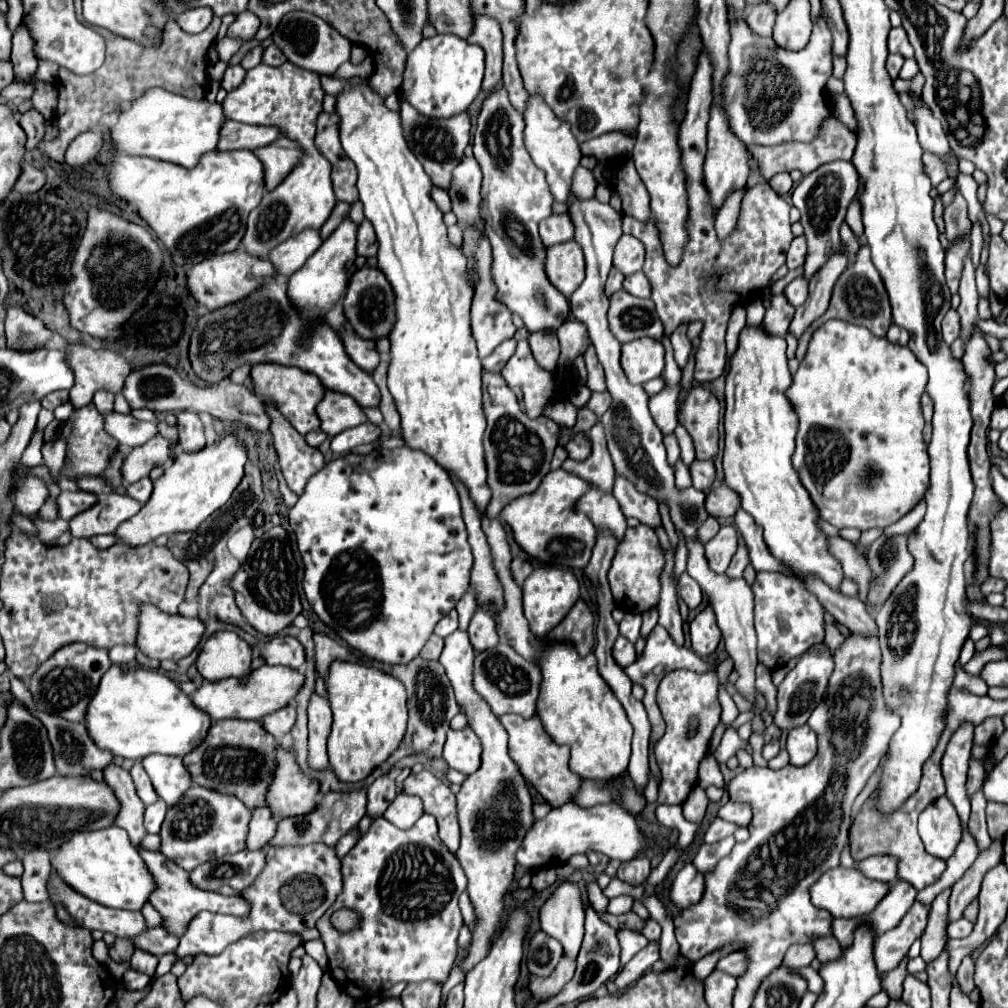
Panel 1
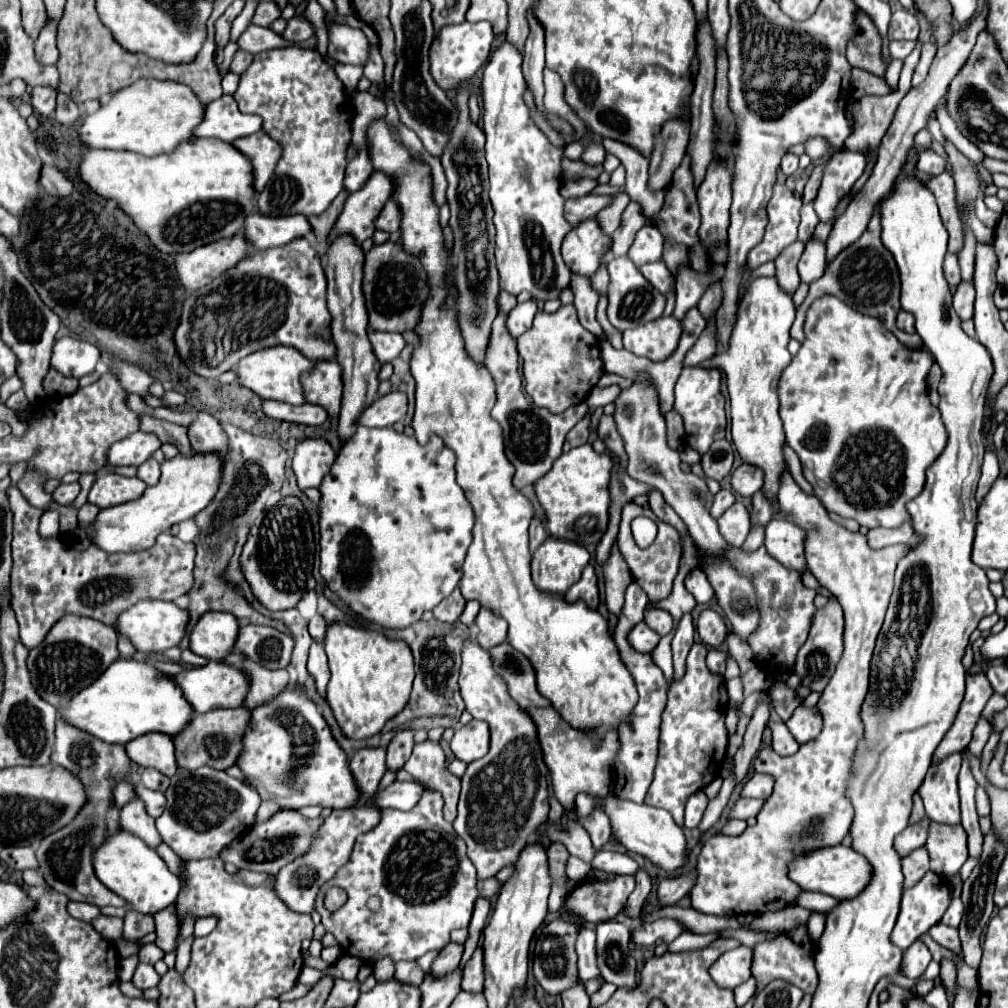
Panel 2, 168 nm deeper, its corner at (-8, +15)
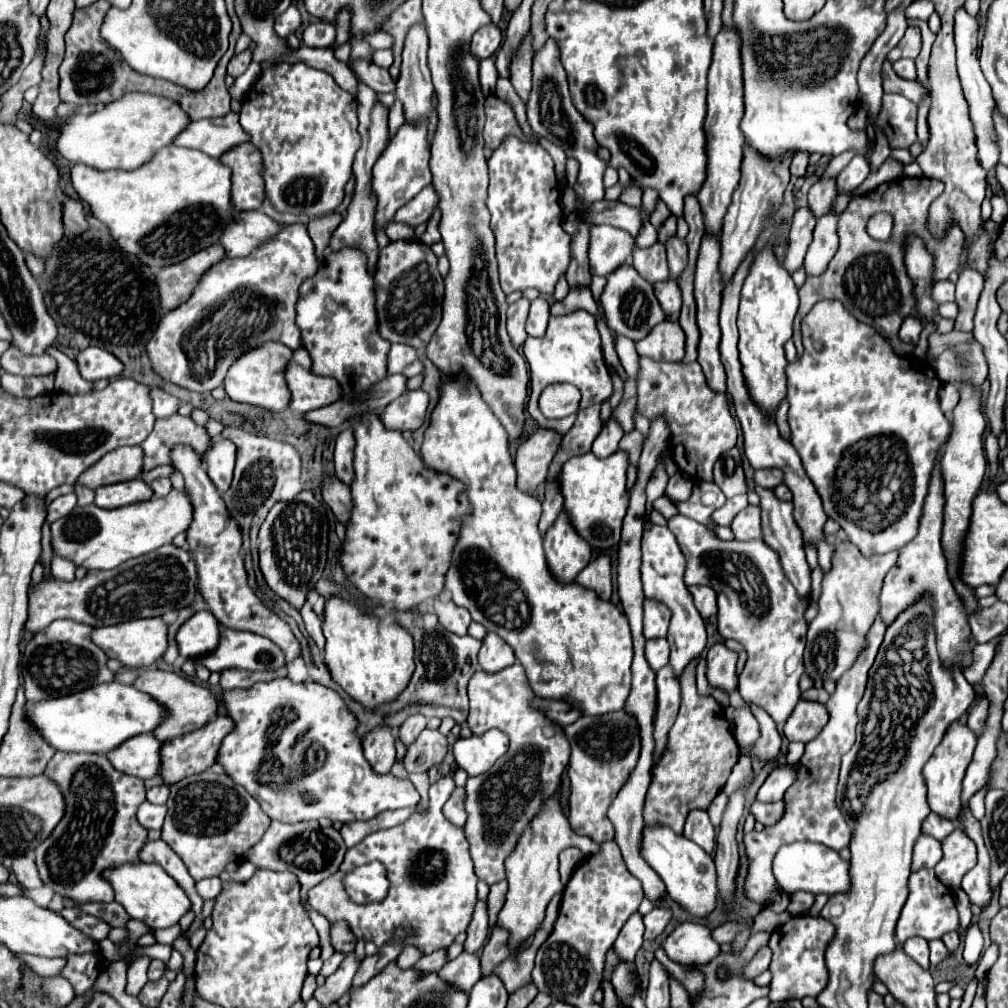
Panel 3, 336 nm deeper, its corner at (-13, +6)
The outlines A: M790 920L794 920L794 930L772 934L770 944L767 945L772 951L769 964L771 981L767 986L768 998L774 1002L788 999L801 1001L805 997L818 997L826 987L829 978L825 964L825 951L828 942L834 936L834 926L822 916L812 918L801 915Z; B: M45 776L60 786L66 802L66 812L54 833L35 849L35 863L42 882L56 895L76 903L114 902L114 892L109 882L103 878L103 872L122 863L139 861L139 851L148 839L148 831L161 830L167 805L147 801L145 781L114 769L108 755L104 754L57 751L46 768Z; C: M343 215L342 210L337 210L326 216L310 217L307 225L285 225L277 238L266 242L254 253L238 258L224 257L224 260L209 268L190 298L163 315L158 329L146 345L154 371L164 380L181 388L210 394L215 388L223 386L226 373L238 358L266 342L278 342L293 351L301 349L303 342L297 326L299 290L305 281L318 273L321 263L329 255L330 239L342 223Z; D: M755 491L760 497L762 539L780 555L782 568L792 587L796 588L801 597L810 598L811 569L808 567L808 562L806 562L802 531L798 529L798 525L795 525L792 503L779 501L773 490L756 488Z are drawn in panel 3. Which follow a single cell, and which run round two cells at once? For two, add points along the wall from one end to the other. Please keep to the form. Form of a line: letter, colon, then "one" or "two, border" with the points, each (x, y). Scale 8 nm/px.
A: one
B: two, border (146, 801), (137, 808), (136, 818), (147, 831)
C: two, border (307, 225), (307, 234), (311, 239), (314, 253), (320, 263)
D: one

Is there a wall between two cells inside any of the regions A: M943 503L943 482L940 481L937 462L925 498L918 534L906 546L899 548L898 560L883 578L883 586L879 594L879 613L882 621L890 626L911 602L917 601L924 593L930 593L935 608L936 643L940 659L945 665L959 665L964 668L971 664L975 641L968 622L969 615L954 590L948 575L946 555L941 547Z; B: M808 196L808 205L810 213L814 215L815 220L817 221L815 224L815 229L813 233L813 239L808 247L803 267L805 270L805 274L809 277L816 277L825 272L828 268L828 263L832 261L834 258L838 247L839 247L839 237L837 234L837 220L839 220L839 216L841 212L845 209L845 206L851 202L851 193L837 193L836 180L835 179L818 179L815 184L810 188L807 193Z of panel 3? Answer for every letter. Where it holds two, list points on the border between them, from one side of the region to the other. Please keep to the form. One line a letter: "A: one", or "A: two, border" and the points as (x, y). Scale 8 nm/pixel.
A: one
B: two, border (837, 193), (832, 208), (816, 220)

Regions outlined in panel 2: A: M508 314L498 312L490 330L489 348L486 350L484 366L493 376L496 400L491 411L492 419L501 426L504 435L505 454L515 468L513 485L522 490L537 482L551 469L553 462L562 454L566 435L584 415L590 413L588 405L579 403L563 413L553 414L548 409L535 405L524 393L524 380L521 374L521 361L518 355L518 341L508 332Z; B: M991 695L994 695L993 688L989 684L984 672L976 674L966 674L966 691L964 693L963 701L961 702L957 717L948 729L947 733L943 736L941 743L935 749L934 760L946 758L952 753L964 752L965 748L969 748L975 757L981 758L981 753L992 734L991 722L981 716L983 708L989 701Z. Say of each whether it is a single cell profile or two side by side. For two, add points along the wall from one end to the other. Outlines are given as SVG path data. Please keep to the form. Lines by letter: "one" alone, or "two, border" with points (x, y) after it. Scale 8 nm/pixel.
A: one
B: two, border (980, 715), (972, 728), (968, 746)

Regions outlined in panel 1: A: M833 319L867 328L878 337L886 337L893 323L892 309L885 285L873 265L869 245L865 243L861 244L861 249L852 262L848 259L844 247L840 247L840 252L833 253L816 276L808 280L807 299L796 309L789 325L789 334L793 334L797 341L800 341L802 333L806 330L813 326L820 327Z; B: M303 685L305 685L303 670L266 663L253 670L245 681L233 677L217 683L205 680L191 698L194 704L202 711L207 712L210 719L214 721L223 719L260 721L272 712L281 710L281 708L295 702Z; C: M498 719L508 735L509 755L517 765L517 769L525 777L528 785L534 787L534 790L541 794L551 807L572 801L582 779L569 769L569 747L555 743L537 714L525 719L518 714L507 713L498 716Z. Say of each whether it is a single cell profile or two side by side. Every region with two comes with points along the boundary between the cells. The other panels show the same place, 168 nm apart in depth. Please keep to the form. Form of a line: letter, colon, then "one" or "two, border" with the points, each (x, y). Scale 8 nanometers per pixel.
A: two, border (850, 261), (836, 279), (829, 297), (828, 307), (814, 322), (815, 325)
B: one
C: one

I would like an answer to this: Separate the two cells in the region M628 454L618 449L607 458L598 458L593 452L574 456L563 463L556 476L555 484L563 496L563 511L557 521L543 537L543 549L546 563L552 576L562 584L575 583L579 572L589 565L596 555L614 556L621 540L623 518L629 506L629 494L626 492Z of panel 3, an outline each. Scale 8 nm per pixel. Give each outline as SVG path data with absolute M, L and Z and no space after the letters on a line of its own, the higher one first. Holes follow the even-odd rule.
M620 449L607 458L598 458L590 451L563 463L556 476L556 488L563 496L563 512L596 555L614 556L619 547L623 518L629 506L626 492L628 458L626 451Z
M563 511L543 537L543 549L549 572L562 584L575 583L578 573L582 572L595 556L594 552L591 551L591 546L586 540L583 540L581 535L576 533L574 527L570 525L567 514Z

